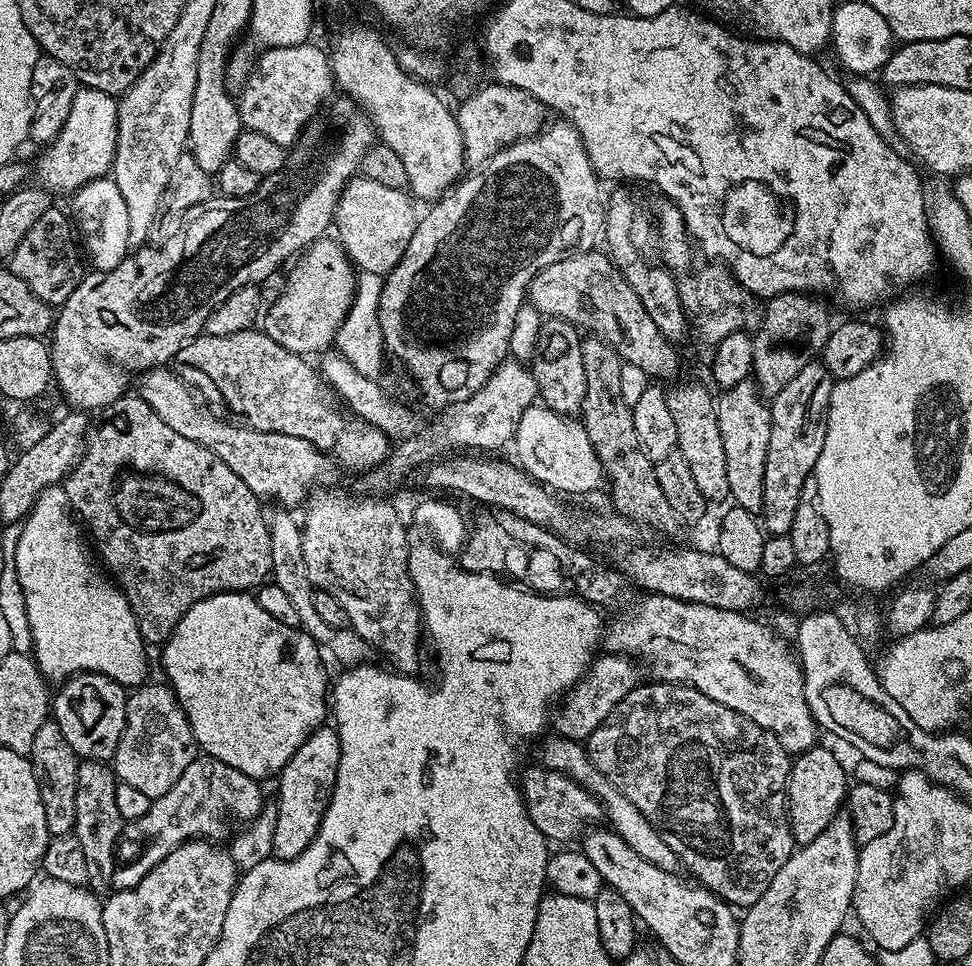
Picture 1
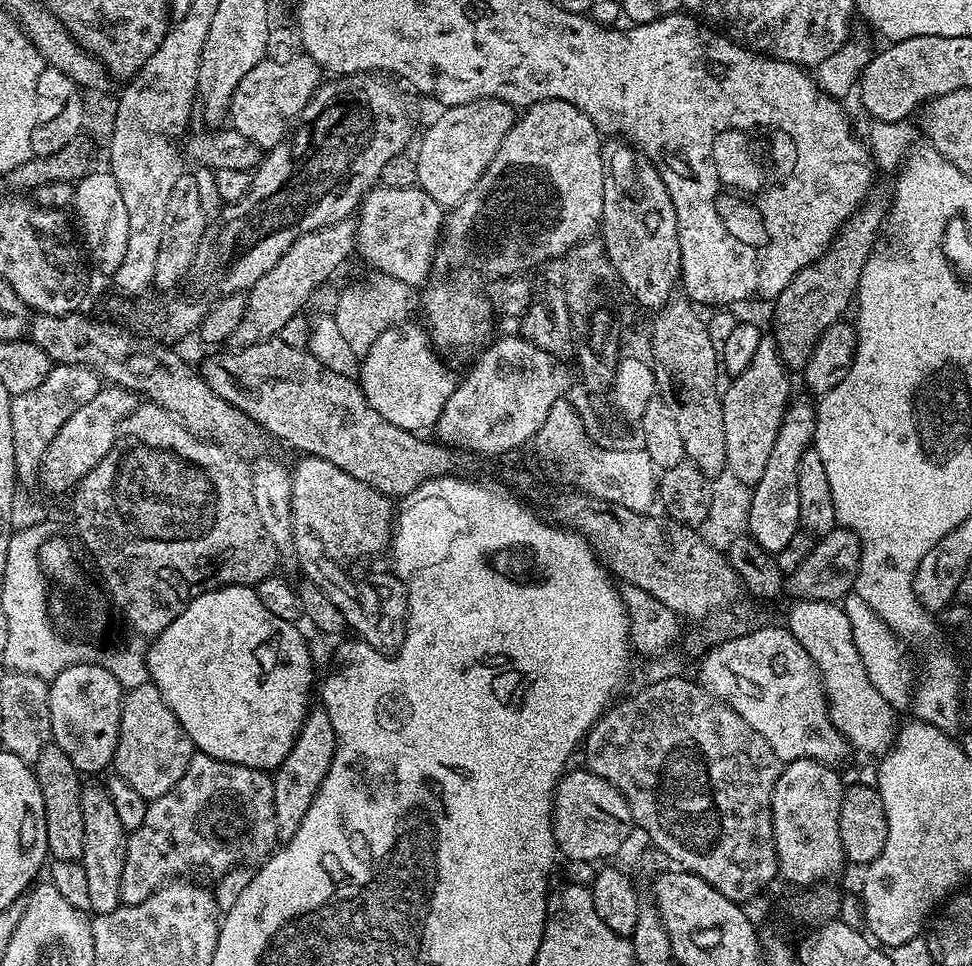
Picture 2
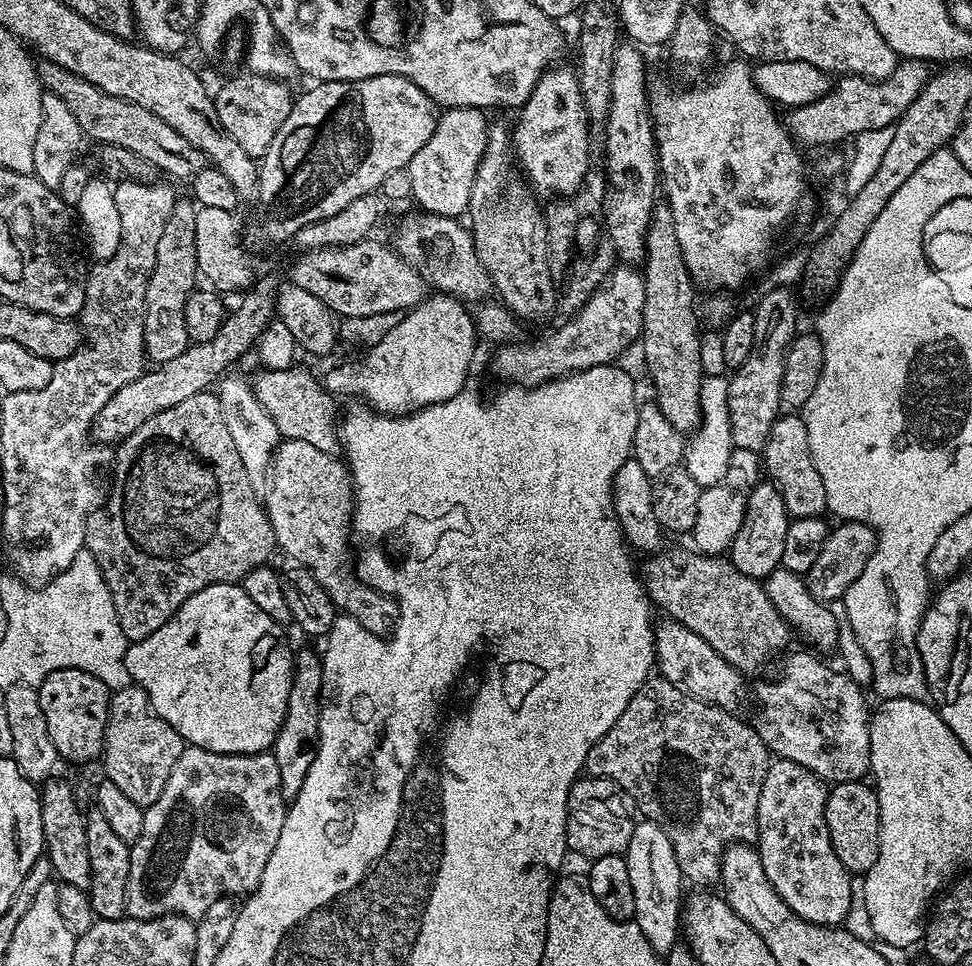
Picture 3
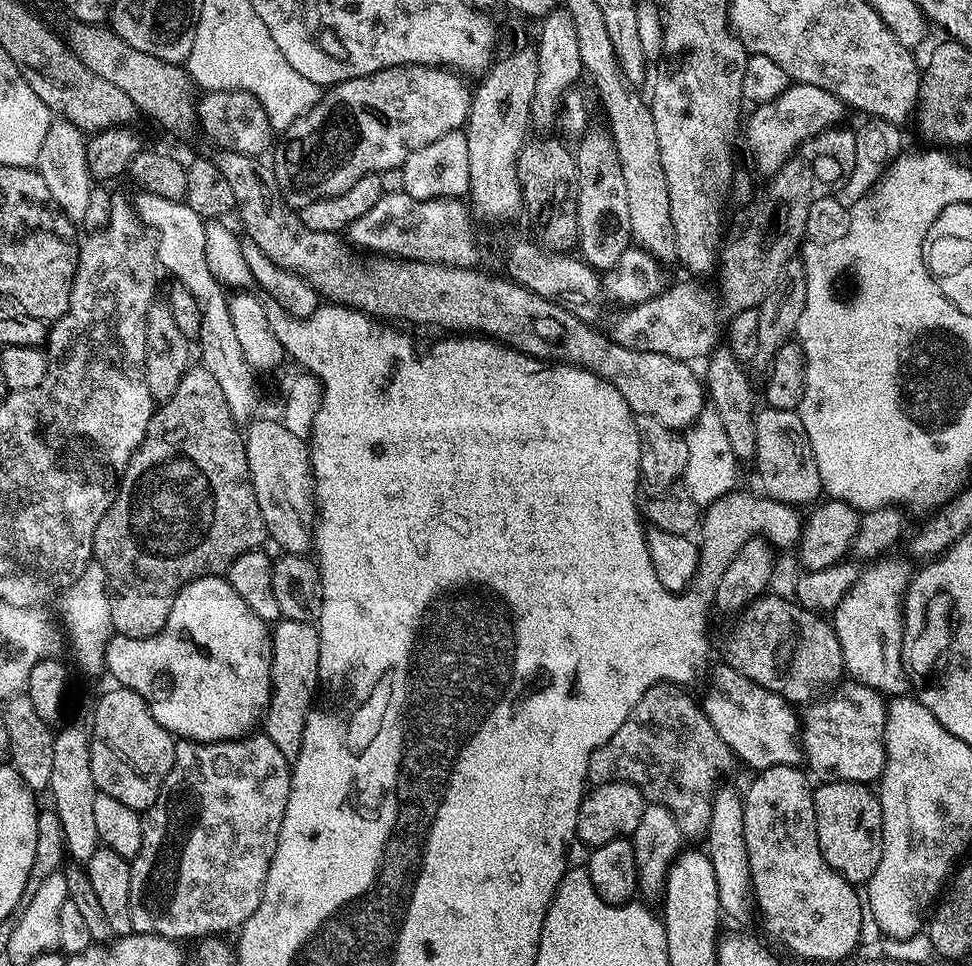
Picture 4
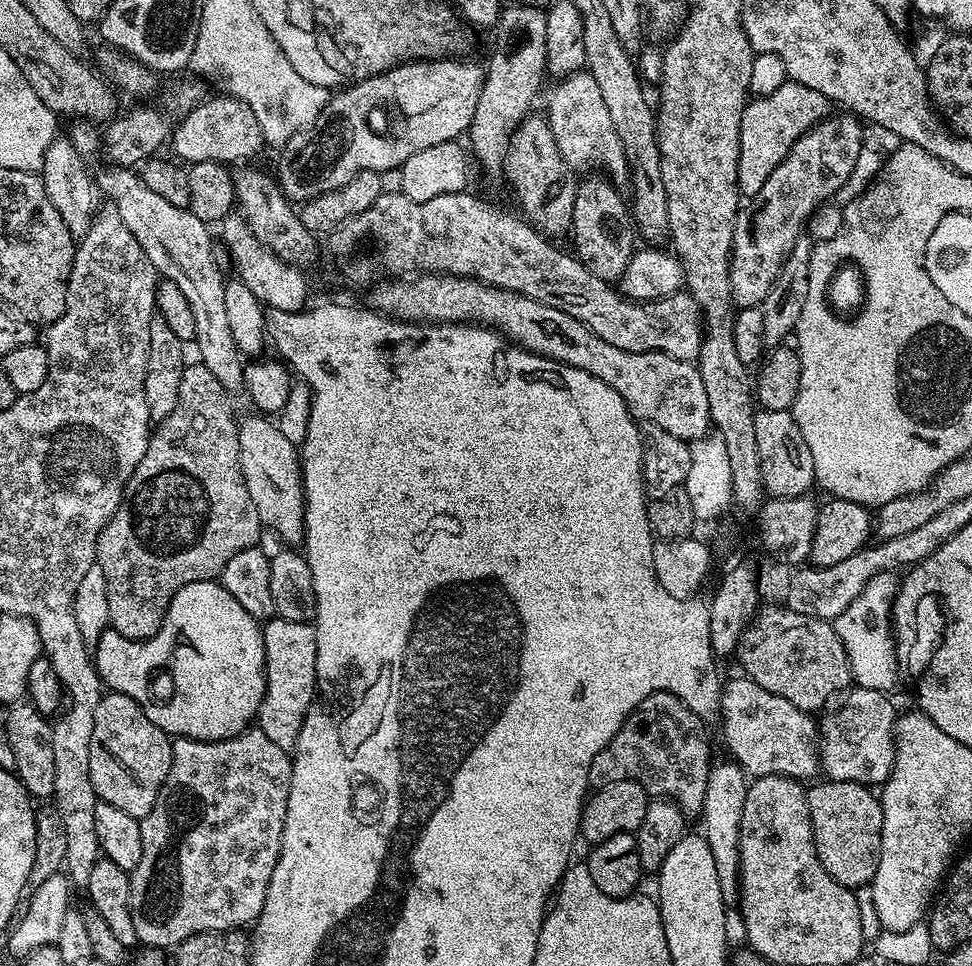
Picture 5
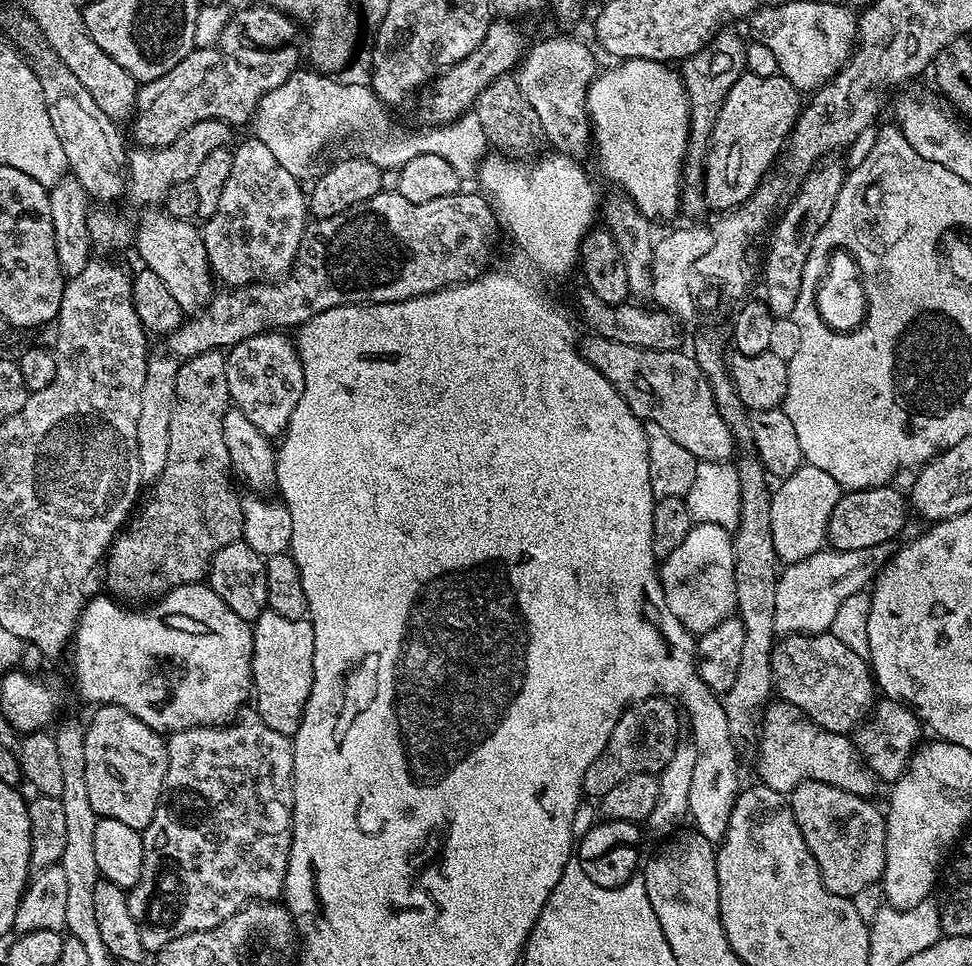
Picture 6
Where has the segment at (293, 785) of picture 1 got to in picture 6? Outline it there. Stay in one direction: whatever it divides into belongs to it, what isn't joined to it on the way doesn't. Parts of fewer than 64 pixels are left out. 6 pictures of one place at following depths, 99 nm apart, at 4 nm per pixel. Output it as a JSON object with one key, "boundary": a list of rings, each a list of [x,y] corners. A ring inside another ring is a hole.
{"boundary":[[[265,610],[252,624],[254,711],[278,734],[295,736],[314,682],[314,630],[311,619],[282,618]]]}

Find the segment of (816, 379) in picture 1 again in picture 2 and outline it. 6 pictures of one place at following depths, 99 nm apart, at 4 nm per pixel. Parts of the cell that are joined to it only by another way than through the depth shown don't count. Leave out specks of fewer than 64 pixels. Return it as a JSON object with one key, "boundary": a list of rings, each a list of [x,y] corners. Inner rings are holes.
{"boundary":[[[811,399],[796,400],[789,403],[782,426],[778,430],[778,438],[774,442],[774,450],[770,450],[770,459],[766,461],[766,470],[762,470],[762,478],[751,485],[752,497],[748,500],[747,535],[762,550],[773,554],[780,552],[794,534],[801,531],[798,514],[798,462],[802,462],[802,454],[809,451],[816,438],[816,404]]]}

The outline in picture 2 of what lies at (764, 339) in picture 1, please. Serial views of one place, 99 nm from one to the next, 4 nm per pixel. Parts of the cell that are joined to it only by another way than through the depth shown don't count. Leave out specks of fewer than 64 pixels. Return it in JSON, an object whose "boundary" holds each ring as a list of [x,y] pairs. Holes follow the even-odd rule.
{"boundary":[[[873,191],[868,199],[857,208],[856,213],[840,227],[840,233],[832,240],[832,247],[814,262],[807,264],[792,281],[778,294],[774,301],[776,309],[772,312],[772,328],[780,361],[789,370],[803,369],[804,364],[816,345],[816,339],[834,323],[841,319],[844,311],[854,304],[856,289],[860,287],[860,275],[869,256],[877,247],[876,235],[880,223],[890,216],[889,193]]]}

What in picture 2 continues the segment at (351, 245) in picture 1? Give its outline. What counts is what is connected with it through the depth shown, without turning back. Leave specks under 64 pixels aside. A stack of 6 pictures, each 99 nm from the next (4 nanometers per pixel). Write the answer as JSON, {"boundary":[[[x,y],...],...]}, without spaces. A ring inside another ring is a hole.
{"boundary":[[[377,186],[367,192],[360,202],[356,221],[356,252],[366,263],[370,264],[379,275],[398,278],[398,282],[409,286],[421,285],[426,278],[424,267],[431,265],[438,241],[442,236],[442,229],[446,219],[445,209],[440,207],[426,190],[418,186],[411,188],[385,188]]]}

